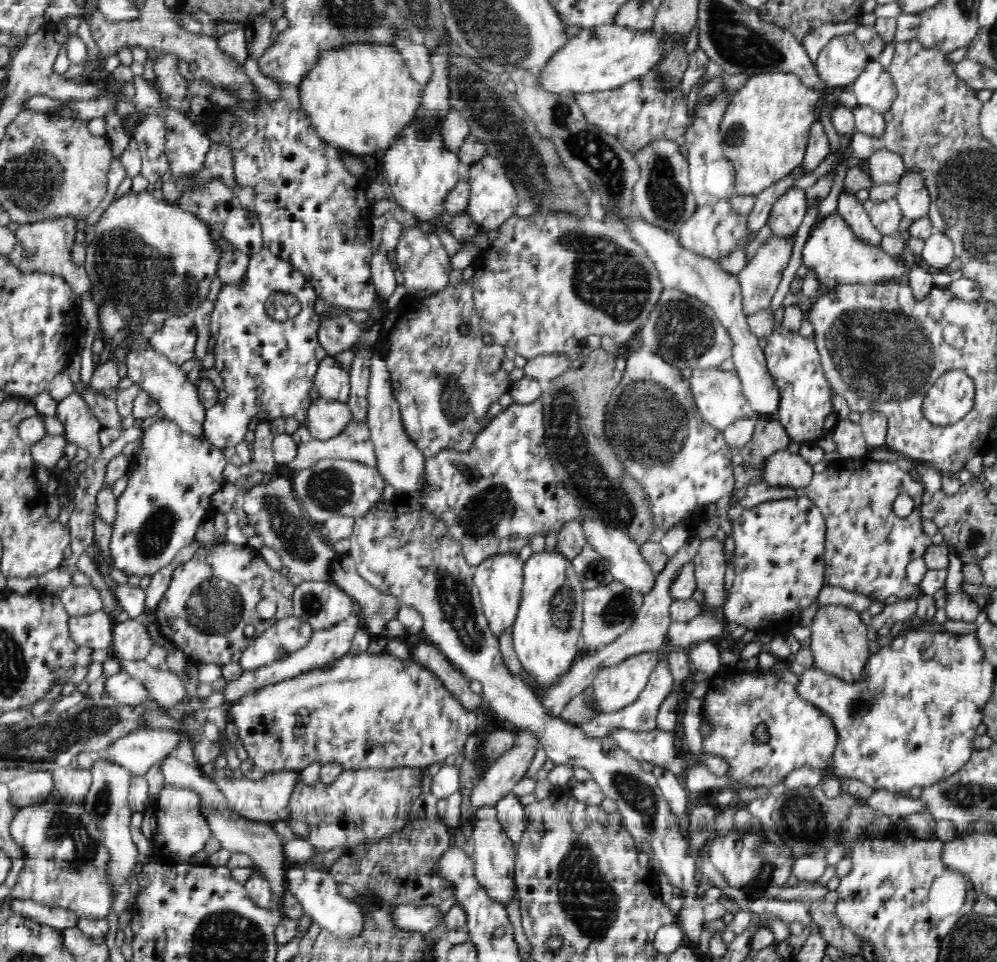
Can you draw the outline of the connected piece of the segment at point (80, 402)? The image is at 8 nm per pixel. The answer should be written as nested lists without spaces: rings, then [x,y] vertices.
[[[78,390],[57,404],[58,420],[65,426],[65,437],[89,452],[90,460],[97,459],[103,446],[99,441],[101,422],[92,414],[90,407]]]

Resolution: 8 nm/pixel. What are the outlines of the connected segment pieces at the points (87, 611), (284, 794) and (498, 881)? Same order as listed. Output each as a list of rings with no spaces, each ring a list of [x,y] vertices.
[[[92,585],[70,586],[62,592],[60,600],[69,616],[90,615],[103,607],[100,593]]]
[[[289,770],[266,773],[261,779],[252,781],[238,774],[225,777],[220,790],[225,794],[228,806],[236,814],[260,823],[286,821],[289,817],[289,800],[295,786],[295,774]]]
[[[482,806],[473,811],[473,836],[474,851],[472,856],[474,874],[477,881],[485,887],[488,895],[496,899],[504,906],[510,904],[510,900],[517,893],[514,880],[514,858],[516,848],[504,832],[497,817],[497,809],[494,806]]]

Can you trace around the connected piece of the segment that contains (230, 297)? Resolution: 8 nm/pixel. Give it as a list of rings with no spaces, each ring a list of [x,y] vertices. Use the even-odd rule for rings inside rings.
[[[264,246],[260,252],[250,255],[246,275],[240,282],[242,282],[240,286],[222,288],[210,316],[210,332],[216,340],[213,347],[214,368],[223,378],[223,389],[228,394],[228,398],[222,402],[224,406],[211,406],[205,412],[204,433],[208,437],[208,442],[217,449],[236,446],[242,441],[252,418],[274,420],[284,416],[294,416],[296,420],[304,422],[312,404],[308,392],[314,386],[314,377],[320,360],[328,355],[317,335],[321,321],[314,311],[317,299],[315,289],[307,284],[306,278],[293,268],[290,261],[277,257]],[[274,292],[293,294],[301,304],[300,312],[283,321],[268,316],[266,301]]]

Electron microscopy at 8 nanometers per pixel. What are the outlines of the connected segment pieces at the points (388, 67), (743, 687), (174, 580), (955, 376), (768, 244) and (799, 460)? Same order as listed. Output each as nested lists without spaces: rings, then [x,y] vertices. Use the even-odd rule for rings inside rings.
[[[369,40],[356,44],[332,45],[318,54],[314,66],[299,83],[302,110],[308,115],[315,132],[330,145],[340,147],[354,156],[386,151],[402,128],[408,126],[418,107],[422,106],[422,85],[412,78],[403,57],[394,48]]]
[[[718,668],[718,672],[714,674],[714,680],[712,680],[712,686],[710,686],[710,690],[708,690],[708,694],[706,694],[706,698],[704,698],[704,708],[706,708],[706,712],[708,712],[708,716],[710,716],[710,722],[712,722],[712,734],[708,734],[706,738],[703,739],[703,748],[704,751],[709,755],[722,757],[728,761],[730,765],[727,771],[727,780],[731,782],[733,785],[733,789],[738,791],[740,788],[756,788],[756,786],[765,786],[772,787],[779,782],[784,782],[784,779],[792,770],[798,770],[798,768],[804,768],[804,766],[808,766],[808,768],[820,768],[824,769],[827,766],[834,766],[834,750],[836,750],[836,745],[838,744],[838,733],[836,733],[836,729],[834,728],[833,722],[831,718],[824,714],[817,706],[806,702],[804,698],[801,697],[800,694],[797,693],[796,687],[792,684],[786,684],[786,682],[782,682],[778,676],[774,676],[774,674],[766,674],[766,676],[762,676],[762,678],[754,678],[754,676],[748,676],[748,674],[742,674],[742,672],[738,672],[738,670],[734,670],[734,668]],[[764,723],[766,725],[766,729],[768,729],[768,742],[764,742],[764,744],[757,744],[757,740],[755,740],[755,734],[753,734],[755,726]]]
[[[228,542],[223,543],[222,545],[208,545],[202,546],[199,548],[194,557],[189,561],[182,563],[172,573],[170,586],[166,588],[166,594],[163,594],[161,602],[158,604],[157,610],[155,612],[155,624],[158,627],[158,630],[162,632],[162,636],[166,640],[170,641],[171,644],[174,644],[175,648],[178,648],[179,652],[184,652],[183,658],[188,658],[192,660],[192,663],[197,664],[210,664],[214,663],[218,666],[224,666],[225,664],[230,664],[230,662],[239,662],[241,654],[245,652],[245,648],[258,636],[262,636],[262,633],[273,626],[276,622],[282,621],[284,618],[293,616],[293,592],[295,586],[289,581],[289,576],[282,575],[280,571],[274,570],[268,566],[268,563],[264,561],[264,558],[261,556],[261,553],[250,546],[236,546],[236,544],[230,544]],[[263,598],[272,598],[276,599],[278,602],[278,611],[276,615],[271,620],[260,620],[258,618],[256,607],[258,603]]]
[[[948,370],[939,375],[923,398],[922,416],[936,426],[962,420],[975,401],[975,382],[964,370]]]
[[[783,236],[772,237],[760,244],[755,256],[747,266],[736,276],[740,283],[741,295],[743,298],[743,314],[746,317],[763,310],[769,309],[772,296],[780,284],[785,268],[788,266],[792,245],[795,236],[784,238]]]
[[[776,451],[764,459],[760,466],[760,481],[770,487],[805,489],[813,480],[813,466],[799,453]]]

